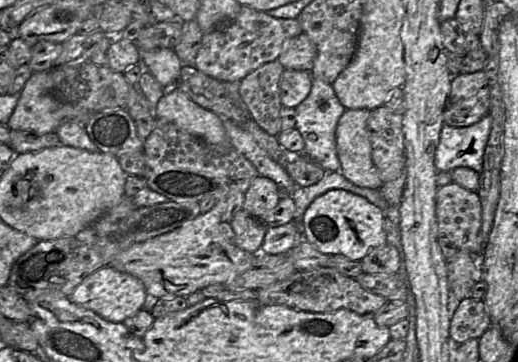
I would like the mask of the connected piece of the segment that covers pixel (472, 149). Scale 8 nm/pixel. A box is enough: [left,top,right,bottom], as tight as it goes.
[435,113,491,173]

